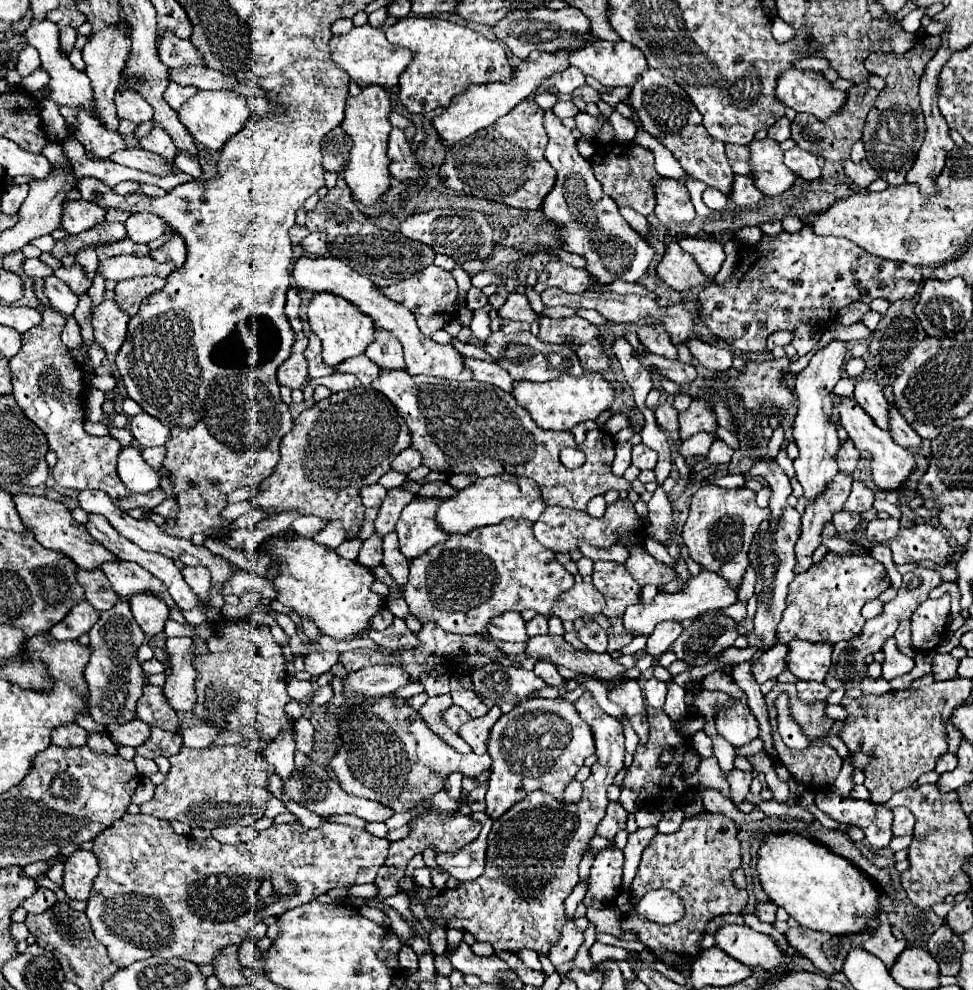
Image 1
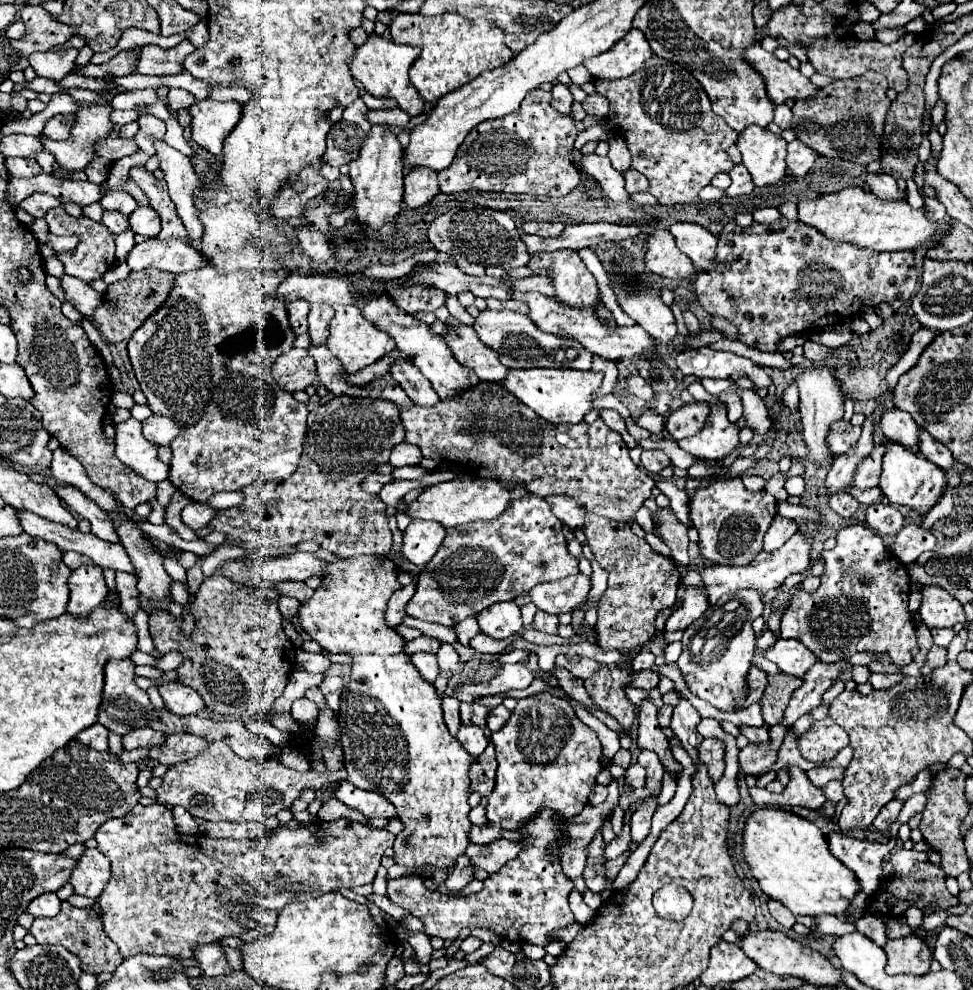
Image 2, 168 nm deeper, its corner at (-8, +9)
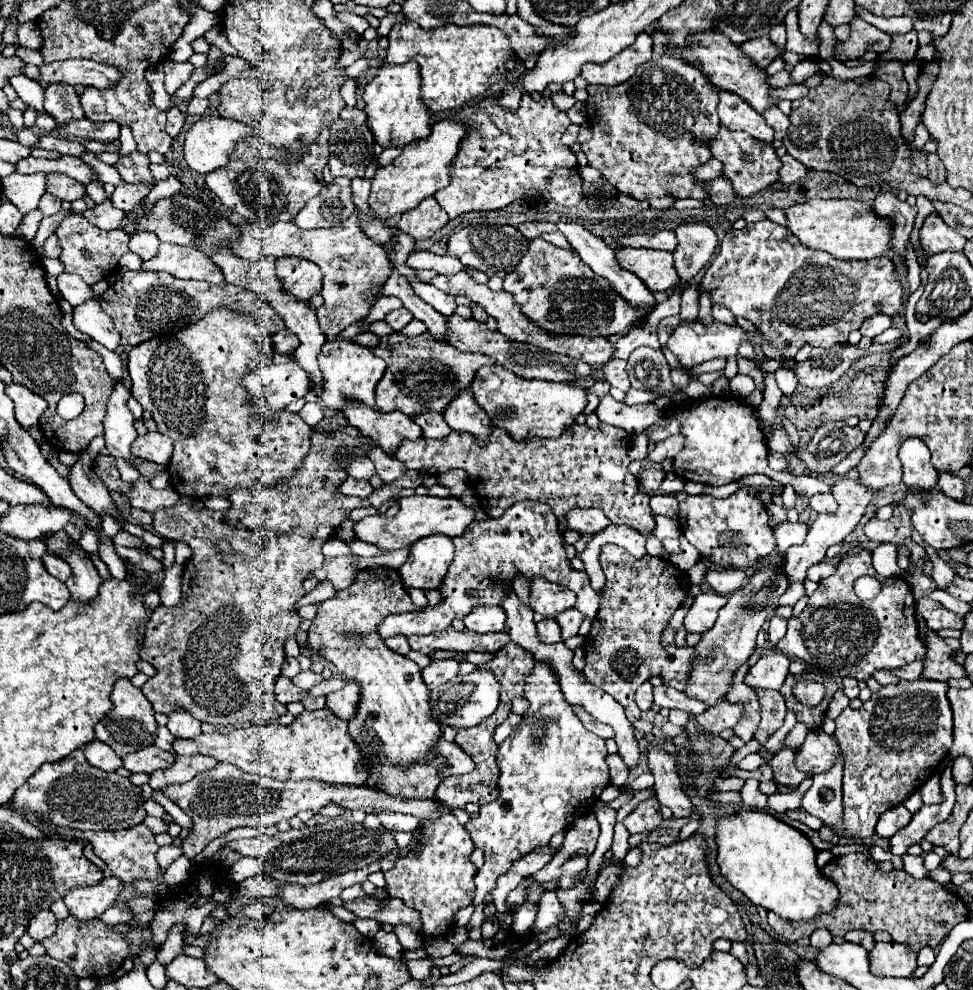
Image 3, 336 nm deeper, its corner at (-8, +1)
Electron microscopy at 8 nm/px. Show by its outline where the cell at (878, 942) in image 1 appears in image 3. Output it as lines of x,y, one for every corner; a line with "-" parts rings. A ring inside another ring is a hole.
852,930
852,932
846,932
844,940
854,942
854,944
860,944
860,946
866,948
866,950
872,950
872,946
874,946
872,932
858,932
858,930

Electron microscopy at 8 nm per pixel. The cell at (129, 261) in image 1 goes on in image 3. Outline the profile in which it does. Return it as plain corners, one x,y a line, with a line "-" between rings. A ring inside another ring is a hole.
162,244
156,258
142,264
142,270
164,270
176,278
190,278
190,280
206,280
210,284
224,282
222,270
210,262
196,248
176,246
176,244

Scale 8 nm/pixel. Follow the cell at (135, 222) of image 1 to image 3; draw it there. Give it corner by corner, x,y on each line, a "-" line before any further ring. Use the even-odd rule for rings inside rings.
138,232
130,240
130,250
138,254
142,260
154,258
158,254
158,246
160,246
160,240
150,232

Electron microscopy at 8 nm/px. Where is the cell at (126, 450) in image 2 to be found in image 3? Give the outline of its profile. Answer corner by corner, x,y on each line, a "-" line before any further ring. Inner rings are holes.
116,384
106,402
106,416
102,420
104,440
108,454
114,458
132,458
130,444
138,438
128,400
130,390
124,384

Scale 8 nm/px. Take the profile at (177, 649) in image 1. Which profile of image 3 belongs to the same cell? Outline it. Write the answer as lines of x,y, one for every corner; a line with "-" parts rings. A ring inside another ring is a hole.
176,710
176,714
168,716
168,730
174,738
196,738
200,734
200,722
192,718
192,714
184,710

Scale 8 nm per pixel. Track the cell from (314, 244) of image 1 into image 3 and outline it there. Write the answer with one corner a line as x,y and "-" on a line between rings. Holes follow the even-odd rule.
304,258
276,260
276,276
282,282
282,288
296,300
310,300
322,288
320,268

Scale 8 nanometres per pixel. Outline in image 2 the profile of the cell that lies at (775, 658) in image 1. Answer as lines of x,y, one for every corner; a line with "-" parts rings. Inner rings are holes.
752,666
752,670
748,672
748,686
752,690
752,694
748,696
748,706
754,704
754,702
758,702
762,698
766,684
768,684
768,674
764,670

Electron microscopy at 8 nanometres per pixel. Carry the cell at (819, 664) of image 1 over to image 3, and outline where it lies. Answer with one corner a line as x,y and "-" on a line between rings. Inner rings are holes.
770,652
762,656
754,666
750,666
750,672
744,678
744,684
758,690
778,690
782,682
788,676
790,658
780,652

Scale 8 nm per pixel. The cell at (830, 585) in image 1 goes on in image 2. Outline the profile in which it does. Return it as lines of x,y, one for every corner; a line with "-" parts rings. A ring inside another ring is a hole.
850,524
836,534
836,546
832,550
824,550
822,558
826,562
822,584
818,590
804,592
796,588
790,600
788,610
782,616
782,638
796,638
806,644
822,662
838,662
854,652
888,652
892,664
910,664
910,650
916,646
914,622
908,612
908,596
910,596
910,576
906,566
884,546
882,538
874,534
864,524

